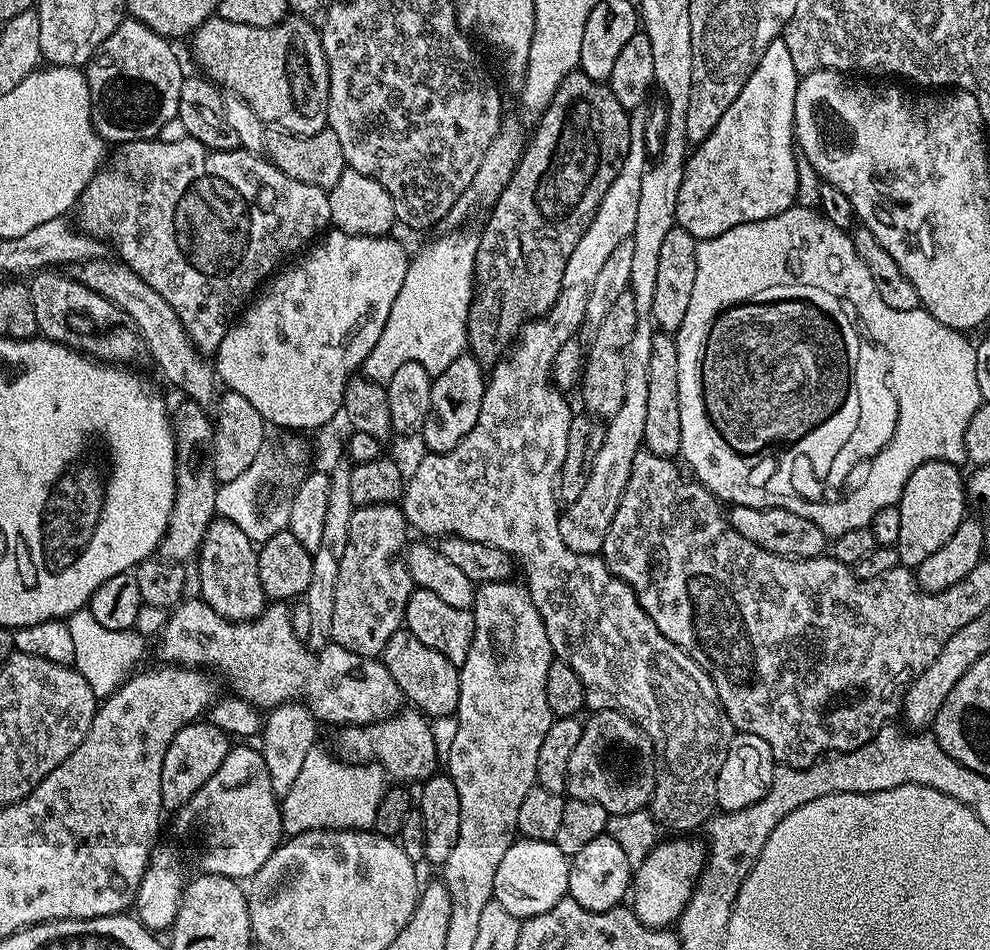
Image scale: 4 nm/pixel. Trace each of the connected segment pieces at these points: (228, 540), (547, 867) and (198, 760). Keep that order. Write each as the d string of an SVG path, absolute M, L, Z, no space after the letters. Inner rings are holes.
M213 519L203 538L203 544L196 555L199 570L199 597L215 613L227 620L252 620L261 615L268 599L262 590L258 577L258 550L244 531L239 530L228 519Z
M513 839L510 850L506 850L502 862L498 862L493 897L521 922L538 914L546 914L546 910L558 906L558 902L568 896L569 863L569 856L562 854L553 841Z
M193 722L174 734L170 750L166 750L166 762L162 762L162 802L164 808L179 810L188 805L190 798L210 782L210 778L222 766L230 747L230 737L218 726L207 722Z

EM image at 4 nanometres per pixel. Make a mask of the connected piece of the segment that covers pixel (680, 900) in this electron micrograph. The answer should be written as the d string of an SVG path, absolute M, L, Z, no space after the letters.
M661 839L657 842L646 854L646 858L639 861L630 889L630 907L648 928L667 929L679 921L682 910L690 902L692 892L696 889L696 883L704 869L704 861L708 858L703 839L668 839L672 840Z

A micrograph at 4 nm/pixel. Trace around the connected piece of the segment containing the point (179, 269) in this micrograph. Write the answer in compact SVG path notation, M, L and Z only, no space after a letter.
M184 134L181 137L181 140L157 138L154 140L135 140L129 144L119 145L115 149L116 153L113 156L111 153L107 163L98 169L94 178L90 178L90 182L82 190L74 209L74 217L76 216L74 224L79 231L85 232L86 235L92 236L96 240L101 242L109 240L113 250L118 254L116 256L119 262L126 265L134 274L138 274L143 282L146 282L151 289L156 290L162 298L169 302L171 309L181 320L186 334L192 340L197 351L201 354L215 354L222 338L226 338L228 329L232 327L241 309L249 303L253 293L285 263L283 260L291 252L297 251L296 253L299 253L305 246L311 245L331 225L330 202L325 189L310 186L306 182L298 182L294 178L282 174L282 170L278 170L275 164L261 158L257 153L243 150L235 150L236 152L213 150L207 148L202 141L194 139L193 136Z

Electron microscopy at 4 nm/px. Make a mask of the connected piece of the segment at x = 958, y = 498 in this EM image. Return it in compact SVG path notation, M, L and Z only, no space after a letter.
M931 460L918 466L907 479L906 486L903 487L900 495L900 503L897 505L901 515L901 533L894 546L901 567L914 570L926 558L934 554L935 550L941 549L966 518L968 492L960 471L961 469L952 463Z

